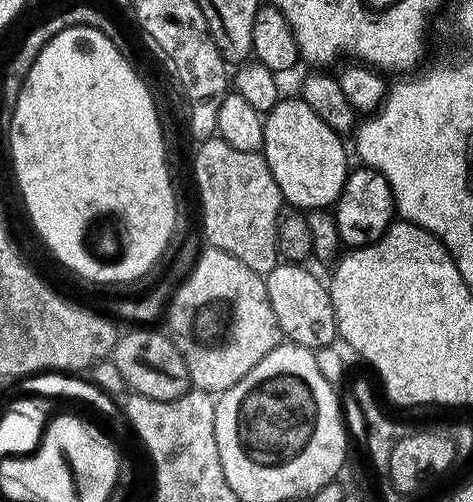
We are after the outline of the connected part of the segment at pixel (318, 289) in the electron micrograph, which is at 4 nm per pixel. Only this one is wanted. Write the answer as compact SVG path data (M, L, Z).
M281 260L269 274L264 275L264 280L267 300L271 300L271 309L275 311L275 320L279 320L282 335L292 345L316 352L324 346L334 345L339 335L329 287L324 281L320 282L309 268L305 264Z

